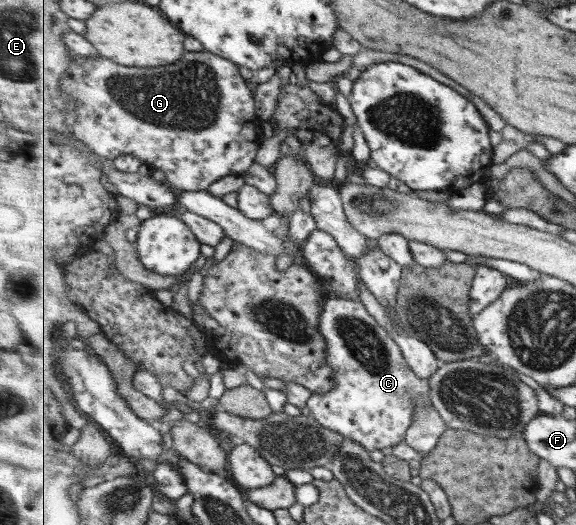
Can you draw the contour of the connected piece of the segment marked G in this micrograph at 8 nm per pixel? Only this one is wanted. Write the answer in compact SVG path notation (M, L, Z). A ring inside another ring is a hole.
M207 50L186 51L184 57L181 58L180 61L171 64L171 66L144 69L123 66L103 56L94 59L82 59L72 51L69 57L71 57L71 66L69 66L68 72L60 79L60 88L66 97L67 104L68 100L71 100L74 105L73 110L76 114L76 121L71 127L70 132L78 140L85 143L87 148L90 148L99 157L114 161L121 155L133 155L141 159L141 162L152 170L156 168L160 169L166 177L165 182L179 193L182 191L206 191L207 188L209 188L213 182L217 182L219 178L229 176L229 174L230 176L243 176L244 173L247 173L248 170L256 164L255 159L257 158L260 144L263 141L259 137L259 130L261 130L263 121L255 120L255 118L257 118L255 96L253 96L253 90L249 88L247 80L241 76L241 72L239 72L239 68L237 68L237 63L233 64L233 61Z

